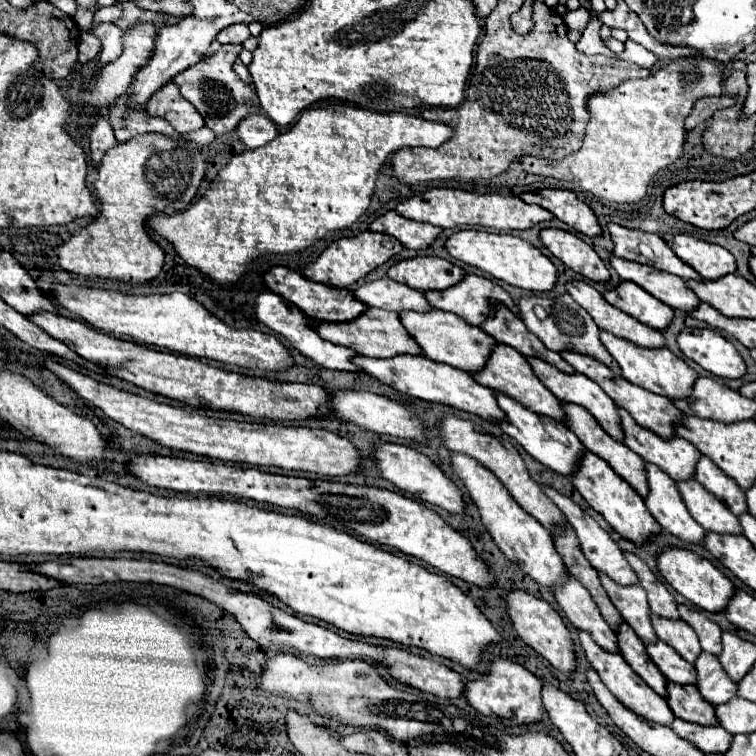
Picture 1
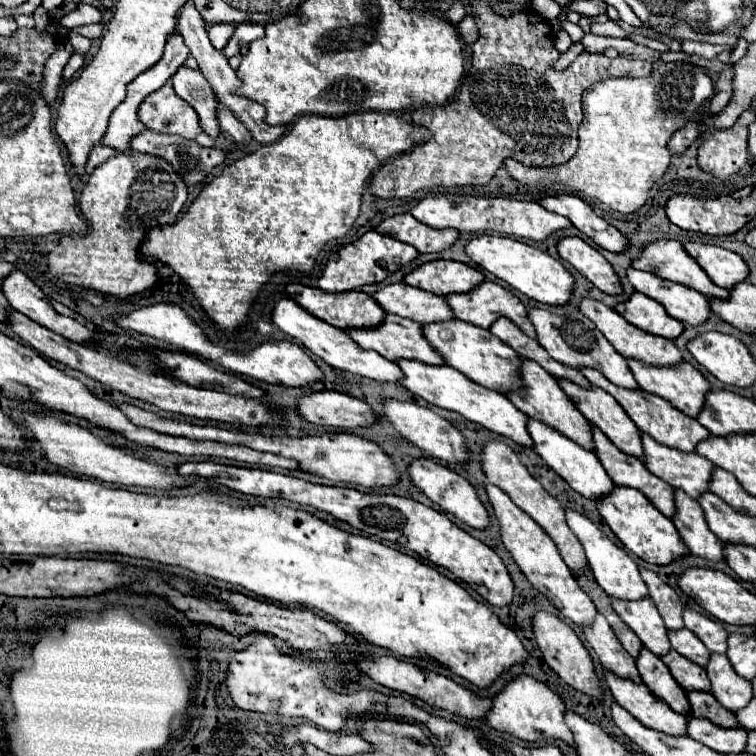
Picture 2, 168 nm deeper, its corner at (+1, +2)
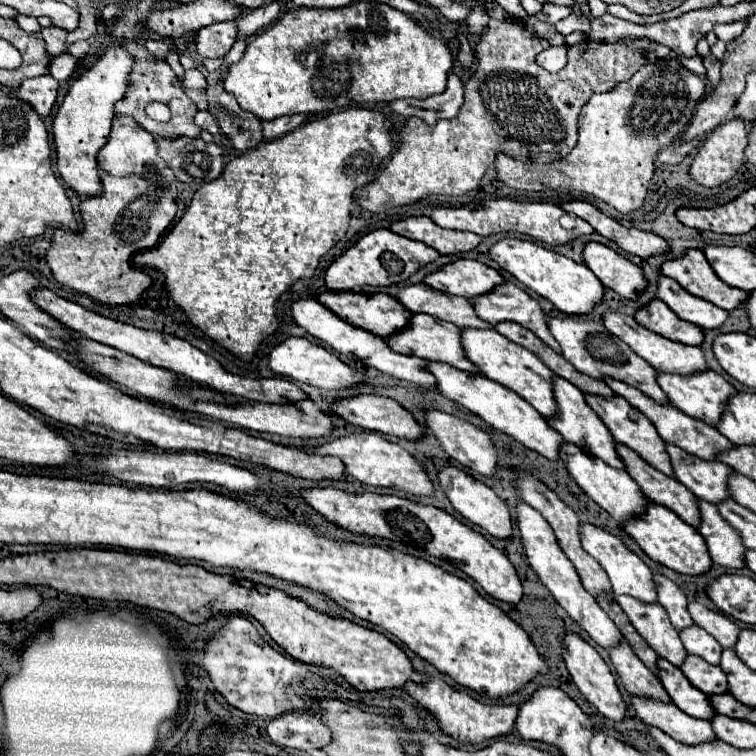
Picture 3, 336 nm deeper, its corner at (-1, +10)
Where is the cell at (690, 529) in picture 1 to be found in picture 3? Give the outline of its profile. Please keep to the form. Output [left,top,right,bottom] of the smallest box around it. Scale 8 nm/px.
[698,501,746,569]

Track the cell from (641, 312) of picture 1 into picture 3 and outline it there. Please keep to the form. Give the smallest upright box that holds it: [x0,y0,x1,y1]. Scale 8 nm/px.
[634,299,704,345]

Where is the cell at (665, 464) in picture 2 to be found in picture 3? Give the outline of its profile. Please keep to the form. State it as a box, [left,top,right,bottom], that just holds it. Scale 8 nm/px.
[666,445,732,505]

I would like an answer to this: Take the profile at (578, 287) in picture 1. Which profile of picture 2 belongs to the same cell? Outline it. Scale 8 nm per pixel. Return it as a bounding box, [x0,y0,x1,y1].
[580,297,682,365]

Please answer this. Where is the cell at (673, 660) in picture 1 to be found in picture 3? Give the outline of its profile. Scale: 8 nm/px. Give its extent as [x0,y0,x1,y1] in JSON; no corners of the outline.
[680,655,728,695]

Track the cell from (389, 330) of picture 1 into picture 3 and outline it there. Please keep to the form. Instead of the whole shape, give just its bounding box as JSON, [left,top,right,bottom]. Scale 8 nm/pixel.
[388,315,480,373]

